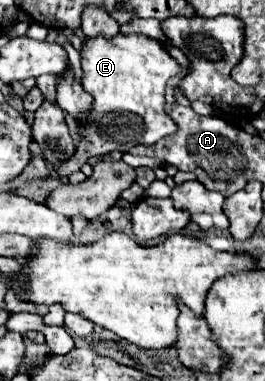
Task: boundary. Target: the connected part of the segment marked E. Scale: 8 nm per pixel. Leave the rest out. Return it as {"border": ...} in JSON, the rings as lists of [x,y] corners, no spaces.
{"border":[[[117,34],[113,38],[103,38],[103,36],[87,38],[87,42],[81,46],[81,66],[83,66],[83,86],[93,96],[93,106],[89,110],[89,116],[85,118],[85,122],[77,122],[77,130],[81,138],[77,150],[81,150],[81,154],[87,152],[93,158],[105,156],[111,152],[125,154],[135,144],[151,146],[157,140],[173,134],[175,124],[163,110],[165,84],[181,68],[175,62],[175,58],[171,58],[169,52],[163,50],[163,46],[157,40],[141,36],[141,34],[131,34],[131,36]]]}

